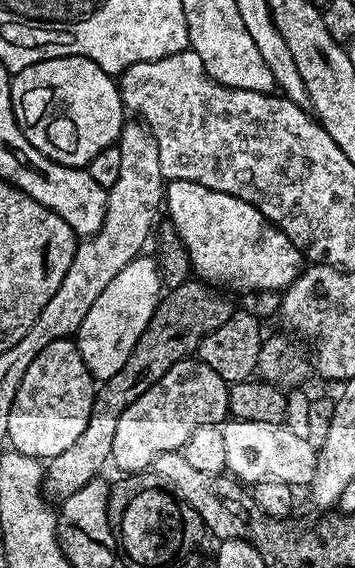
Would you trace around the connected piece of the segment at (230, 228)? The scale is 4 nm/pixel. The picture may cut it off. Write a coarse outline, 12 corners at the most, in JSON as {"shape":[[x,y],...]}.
{"shape":[[170,180],[193,273],[280,294],[300,251],[250,202]]}

